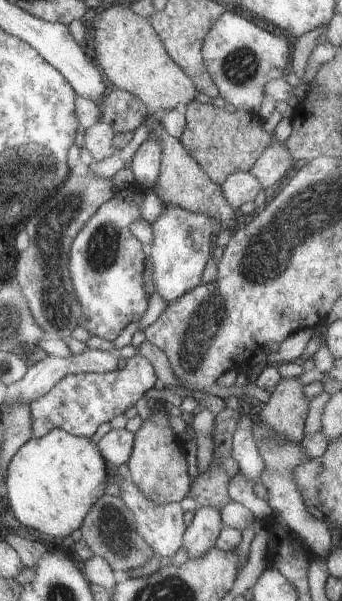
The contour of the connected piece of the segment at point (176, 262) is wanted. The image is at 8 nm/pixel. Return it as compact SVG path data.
M166 202L163 213L151 224L155 240L147 247L147 252L152 257L152 276L156 292L167 304L202 283L202 272L211 258L212 232L217 229L217 224L208 215L191 213Z

